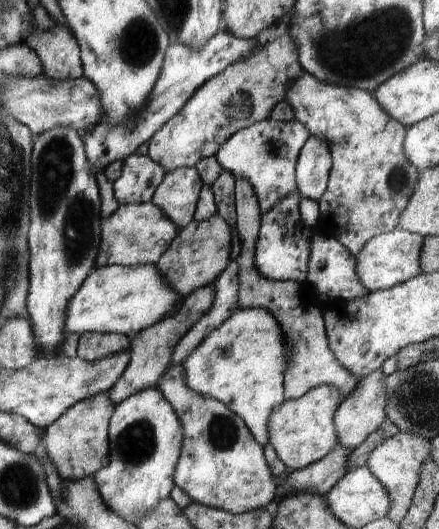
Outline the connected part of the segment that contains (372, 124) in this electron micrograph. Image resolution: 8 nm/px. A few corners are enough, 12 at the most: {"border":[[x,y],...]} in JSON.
{"border":[[305,73],[286,100],[333,155],[324,229],[357,258],[420,173],[372,92]]}

